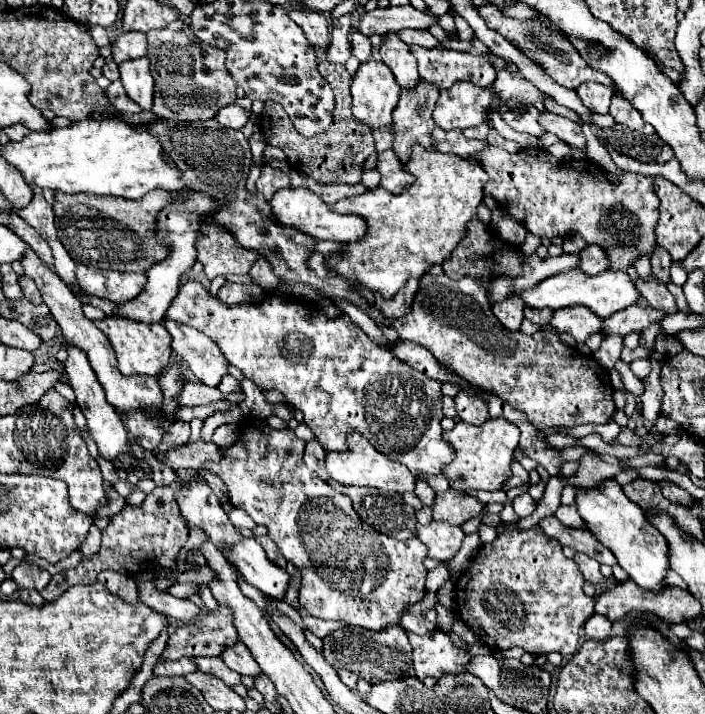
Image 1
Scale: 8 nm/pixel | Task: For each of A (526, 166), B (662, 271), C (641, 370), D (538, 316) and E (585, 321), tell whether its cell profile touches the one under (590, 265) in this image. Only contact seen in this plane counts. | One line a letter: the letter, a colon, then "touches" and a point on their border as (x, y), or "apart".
A: touches (604, 251)
B: apart
C: apart
D: apart
E: apart

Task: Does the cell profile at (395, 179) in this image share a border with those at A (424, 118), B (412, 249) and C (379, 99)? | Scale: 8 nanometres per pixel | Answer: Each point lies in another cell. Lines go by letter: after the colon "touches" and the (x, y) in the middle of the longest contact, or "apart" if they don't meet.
A: touches (395, 155)
B: touches (404, 186)
C: apart

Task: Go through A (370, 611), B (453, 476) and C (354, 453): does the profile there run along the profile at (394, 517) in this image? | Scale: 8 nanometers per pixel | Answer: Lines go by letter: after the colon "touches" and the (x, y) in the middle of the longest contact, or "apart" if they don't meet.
A: touches (367, 523)
B: apart
C: touches (370, 487)

